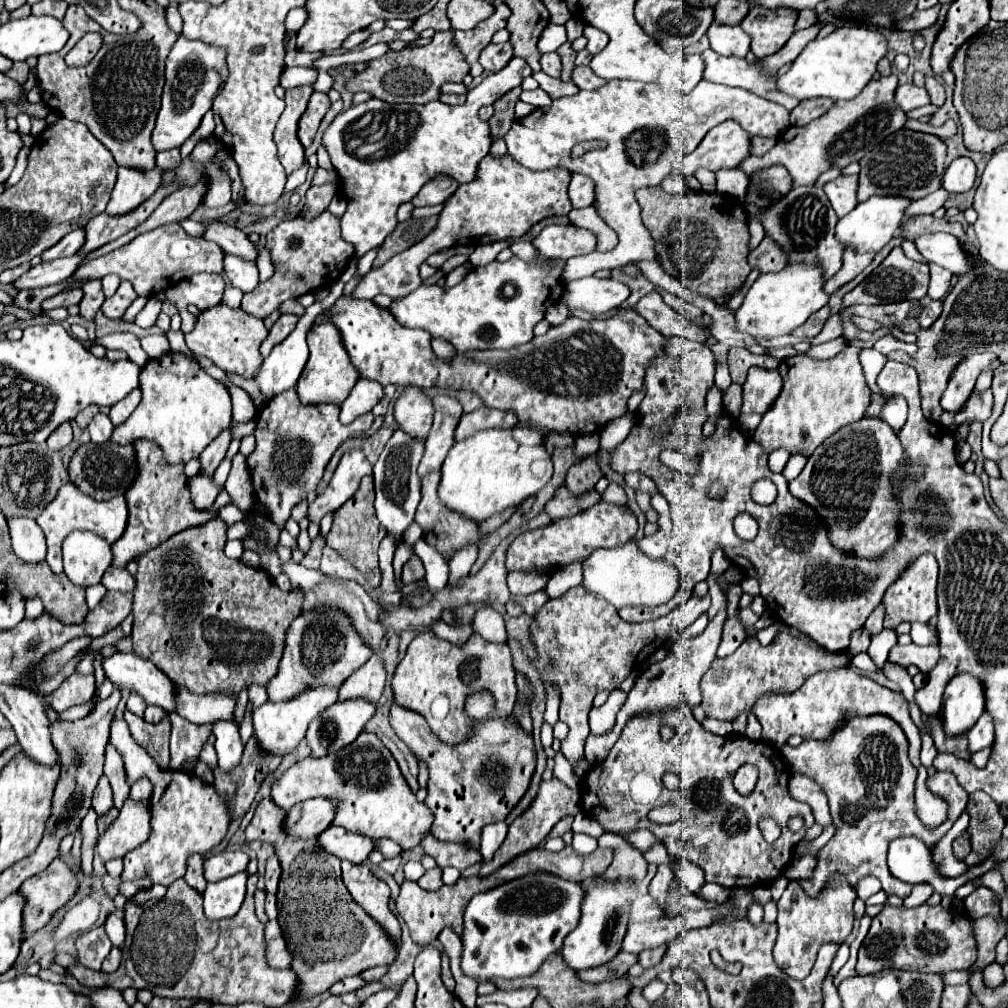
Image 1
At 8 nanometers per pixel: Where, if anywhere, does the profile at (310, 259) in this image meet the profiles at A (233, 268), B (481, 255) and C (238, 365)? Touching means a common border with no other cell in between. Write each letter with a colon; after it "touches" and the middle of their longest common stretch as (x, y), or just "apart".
A: touches (253, 289)
B: apart
C: touches (251, 314)

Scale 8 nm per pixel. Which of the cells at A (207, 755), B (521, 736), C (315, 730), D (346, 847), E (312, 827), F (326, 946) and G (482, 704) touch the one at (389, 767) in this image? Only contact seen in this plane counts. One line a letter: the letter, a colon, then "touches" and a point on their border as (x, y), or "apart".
A: apart
B: touches (432, 816)
C: touches (339, 749)
D: touches (353, 831)
E: touches (314, 798)
F: touches (276, 804)
G: apart

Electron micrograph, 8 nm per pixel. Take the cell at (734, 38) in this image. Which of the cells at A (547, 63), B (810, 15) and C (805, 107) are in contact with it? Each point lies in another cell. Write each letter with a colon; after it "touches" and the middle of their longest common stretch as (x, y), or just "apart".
A: apart
B: apart
C: apart

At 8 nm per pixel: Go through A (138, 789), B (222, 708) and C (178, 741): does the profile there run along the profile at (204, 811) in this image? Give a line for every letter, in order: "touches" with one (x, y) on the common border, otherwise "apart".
A: touches (148, 781)
B: apart
C: touches (175, 770)

